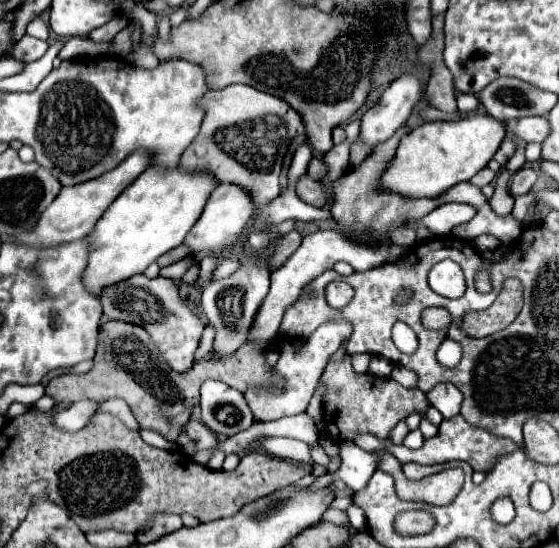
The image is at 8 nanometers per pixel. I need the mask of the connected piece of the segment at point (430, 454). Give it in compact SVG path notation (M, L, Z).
M460 415L442 421L440 427L438 427L438 433L436 433L432 439L426 439L420 449L406 449L404 445L394 445L388 439L381 440L368 433L357 434L352 442L368 452L376 452L385 449L392 453L400 463L436 465L436 463L444 463L444 461L458 459L458 461L466 461L474 471L482 471L482 473L486 473L486 471L492 467L492 463L496 461L496 455L504 455L504 451L514 451L514 449L516 449L516 445L514 445L514 443L508 443L508 439L494 437L492 433L488 433L488 431L484 431L484 429L478 429L478 427L468 425Z

